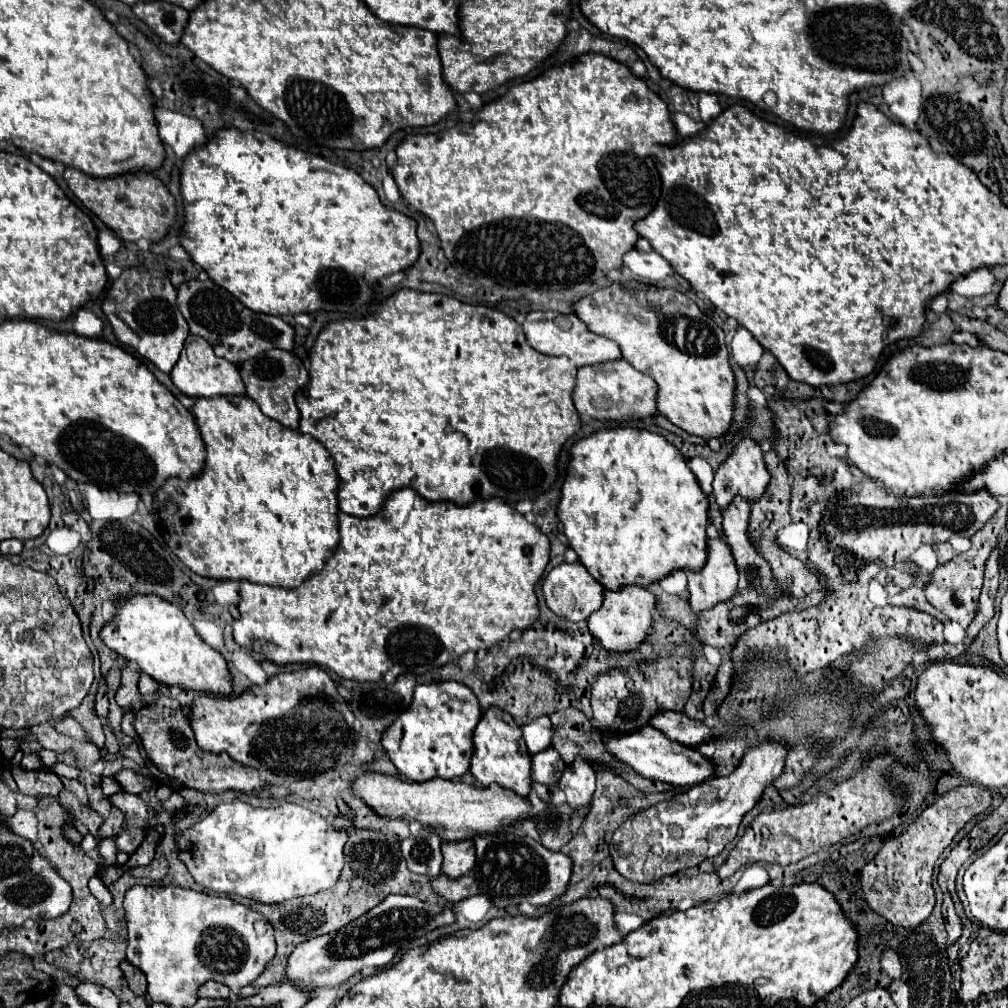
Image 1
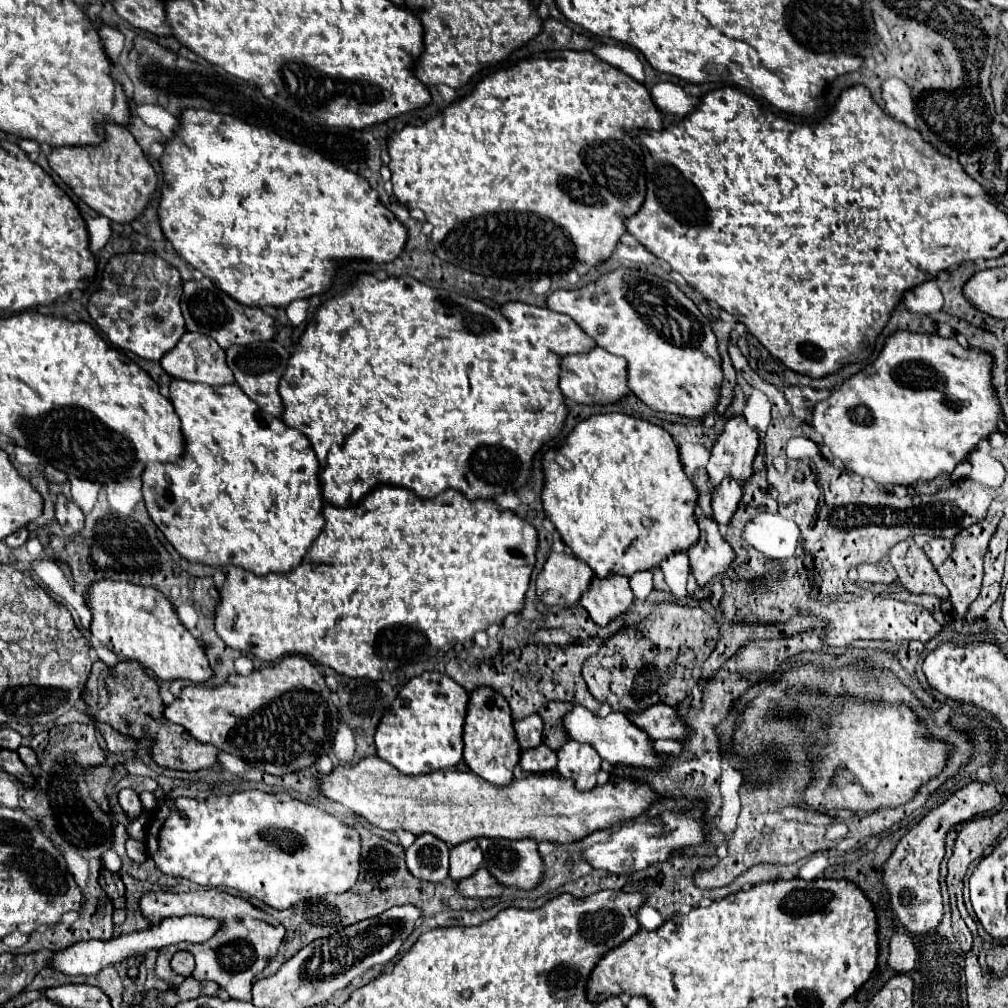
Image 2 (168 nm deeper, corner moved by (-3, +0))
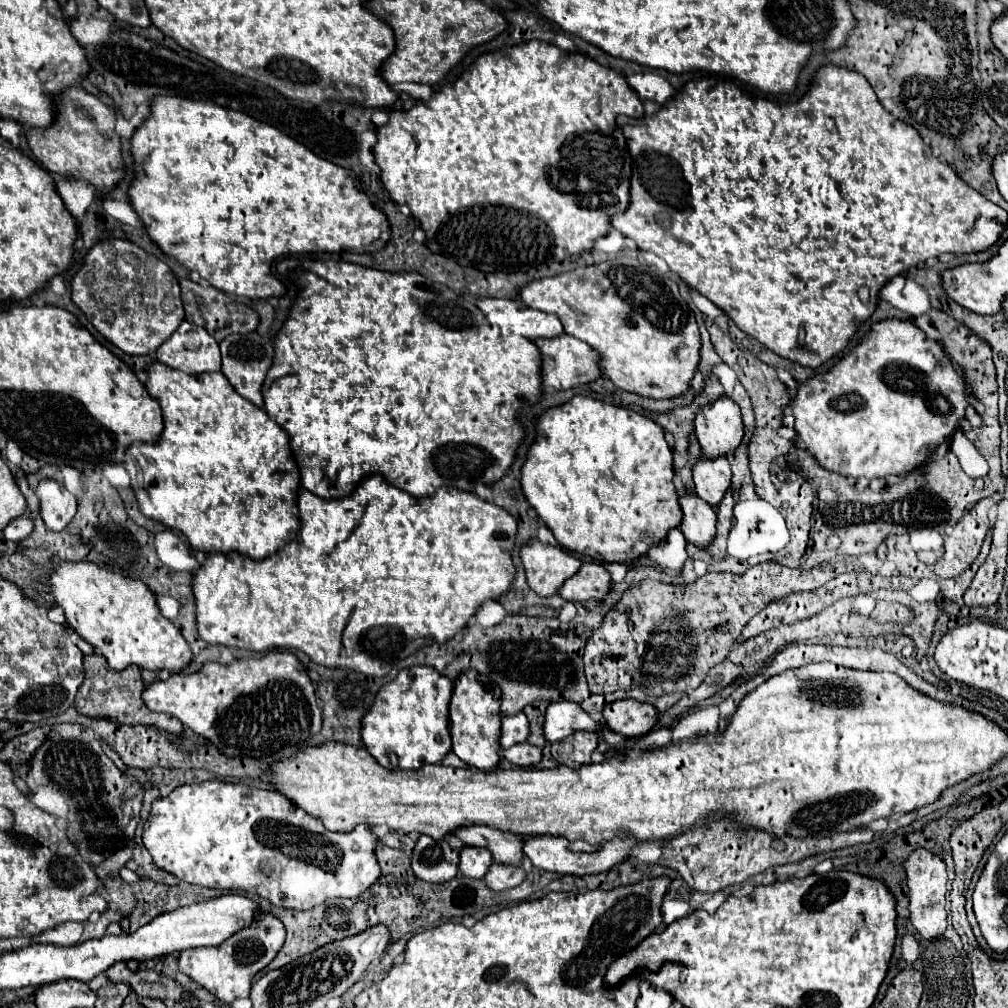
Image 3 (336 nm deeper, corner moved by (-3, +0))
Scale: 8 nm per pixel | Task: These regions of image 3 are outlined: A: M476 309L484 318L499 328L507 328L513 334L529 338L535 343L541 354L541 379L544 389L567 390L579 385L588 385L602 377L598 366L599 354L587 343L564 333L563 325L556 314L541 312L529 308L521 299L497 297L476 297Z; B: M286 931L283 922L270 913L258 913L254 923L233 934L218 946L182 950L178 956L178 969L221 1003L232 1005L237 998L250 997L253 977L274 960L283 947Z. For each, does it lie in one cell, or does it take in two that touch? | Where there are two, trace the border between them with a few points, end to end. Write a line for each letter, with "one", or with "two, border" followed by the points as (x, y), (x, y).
A: two, border (564, 333), (559, 333), (554, 337), (536, 337), (532, 340)
B: one

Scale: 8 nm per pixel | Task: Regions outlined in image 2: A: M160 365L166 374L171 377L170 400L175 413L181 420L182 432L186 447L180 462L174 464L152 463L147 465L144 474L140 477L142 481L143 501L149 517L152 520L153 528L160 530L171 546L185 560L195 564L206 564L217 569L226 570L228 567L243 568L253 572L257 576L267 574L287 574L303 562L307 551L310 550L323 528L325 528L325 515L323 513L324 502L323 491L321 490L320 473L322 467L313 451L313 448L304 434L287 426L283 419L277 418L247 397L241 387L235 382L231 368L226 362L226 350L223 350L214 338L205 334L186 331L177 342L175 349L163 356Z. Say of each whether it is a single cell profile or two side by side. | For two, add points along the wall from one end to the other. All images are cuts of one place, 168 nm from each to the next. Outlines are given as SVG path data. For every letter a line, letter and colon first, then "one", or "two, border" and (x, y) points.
A: two, border (172, 379), (200, 382), (212, 386), (235, 383)

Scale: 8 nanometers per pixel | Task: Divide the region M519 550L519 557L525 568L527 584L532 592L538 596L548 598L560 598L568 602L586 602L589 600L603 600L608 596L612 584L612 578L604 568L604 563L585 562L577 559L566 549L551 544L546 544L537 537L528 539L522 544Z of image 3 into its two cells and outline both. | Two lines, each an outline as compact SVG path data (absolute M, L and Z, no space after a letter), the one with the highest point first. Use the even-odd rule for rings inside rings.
M537 537L522 544L519 557L525 568L527 584L538 596L555 598L564 579L571 578L582 562L566 549L546 544Z
M585 562L571 578L564 579L556 591L557 598L568 602L603 600L608 596L612 578L604 568L604 563Z

